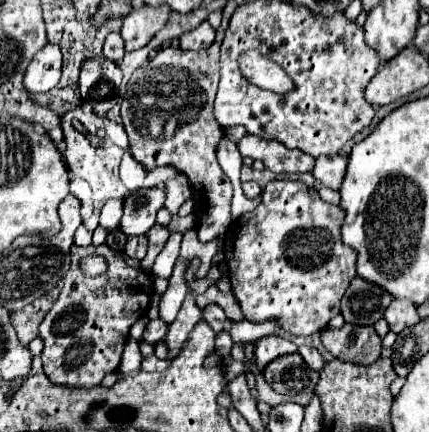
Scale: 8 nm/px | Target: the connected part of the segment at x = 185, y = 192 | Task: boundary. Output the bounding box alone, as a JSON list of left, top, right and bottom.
[165,174,191,214]

